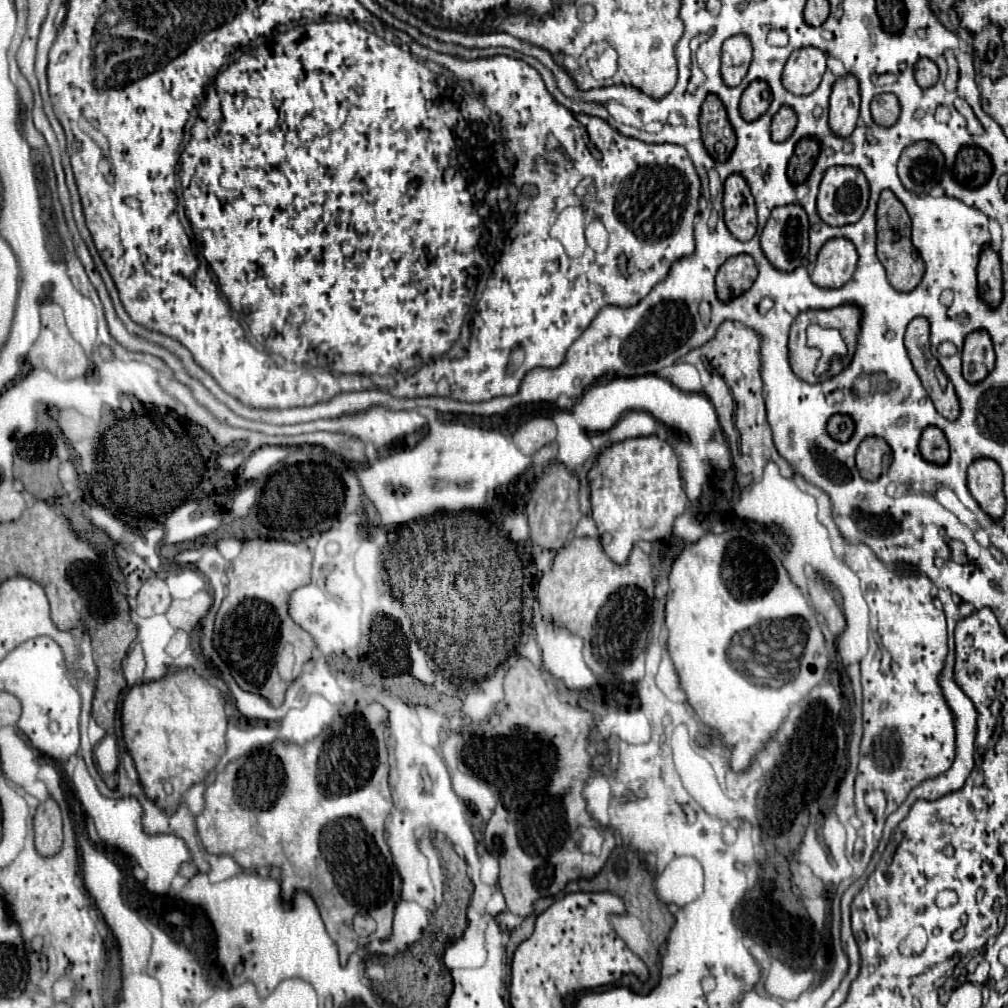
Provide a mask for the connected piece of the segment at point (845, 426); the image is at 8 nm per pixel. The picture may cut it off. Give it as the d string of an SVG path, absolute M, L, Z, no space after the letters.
M833 415L827 423L827 431L833 439L837 441L847 441L851 439L853 435L853 429L855 429L855 423L849 415Z

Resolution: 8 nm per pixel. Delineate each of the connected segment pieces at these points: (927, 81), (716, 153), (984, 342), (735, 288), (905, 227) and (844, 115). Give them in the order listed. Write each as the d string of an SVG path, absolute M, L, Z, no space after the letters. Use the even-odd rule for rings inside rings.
M927 57L919 59L917 65L915 65L915 79L917 79L917 83L919 83L921 87L931 87L931 85L935 85L937 79L939 79L939 69L937 69L937 65L935 65L931 59L927 59Z
M707 95L701 107L701 135L705 149L715 161L729 159L735 147L735 133L727 119L727 111L717 95Z
M985 329L973 331L965 337L963 347L963 377L971 383L977 383L987 377L995 367L995 353L989 333Z
M741 253L735 257L729 257L717 273L717 295L721 301L729 301L743 291L747 291L757 277L757 263L751 255Z
M885 189L877 205L877 257L887 271L887 279L897 291L911 291L921 283L925 273L925 263L919 257L919 251L911 243L911 221L903 203L895 197L893 191Z
M851 73L837 77L831 91L829 127L839 137L849 137L859 119L859 81Z

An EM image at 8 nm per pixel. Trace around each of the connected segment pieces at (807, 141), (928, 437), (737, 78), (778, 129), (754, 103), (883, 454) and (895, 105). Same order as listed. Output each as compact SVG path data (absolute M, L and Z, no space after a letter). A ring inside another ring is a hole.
M803 137L803 139L799 141L799 145L795 145L795 153L793 153L793 157L789 159L789 169L787 169L787 173L789 173L789 177L791 177L797 185L803 183L803 181L807 179L807 175L811 173L819 151L821 151L821 145L819 145L819 141L813 139L813 137Z
M925 427L921 441L919 441L919 451L925 461L931 463L945 463L949 459L949 445L939 427Z
M739 33L729 37L723 43L723 55L721 55L721 75L723 81L729 87L735 87L741 83L741 79L747 75L747 69L751 65L753 47L747 35Z
M783 105L783 107L775 113L775 117L773 117L773 127L771 127L771 137L773 137L773 141L785 141L785 139L793 133L795 125L797 125L797 115L795 115L795 111L793 111L791 107Z
M761 79L753 81L741 95L741 103L739 103L741 117L745 121L755 121L757 117L761 117L769 109L771 101L773 101L773 97L771 97L769 85Z
M867 437L861 441L857 449L857 469L863 479L875 481L879 479L891 465L893 455L891 447L881 437Z
M881 93L871 101L871 115L873 115L873 121L883 127L893 125L901 115L899 99L893 93Z

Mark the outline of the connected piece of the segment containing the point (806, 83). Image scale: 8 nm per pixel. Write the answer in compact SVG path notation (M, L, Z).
M803 47L791 53L783 69L783 87L795 95L809 95L821 83L827 69L827 55L817 47Z

